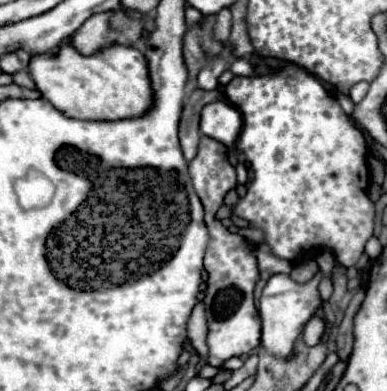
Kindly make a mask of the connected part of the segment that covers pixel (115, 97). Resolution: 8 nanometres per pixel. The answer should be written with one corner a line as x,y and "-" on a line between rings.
65,39
55,51
41,55
33,53
27,71
41,97
65,117
115,121
139,117
151,107
153,91
149,85
147,61
137,47
127,43
113,43
93,55
81,55
71,41

